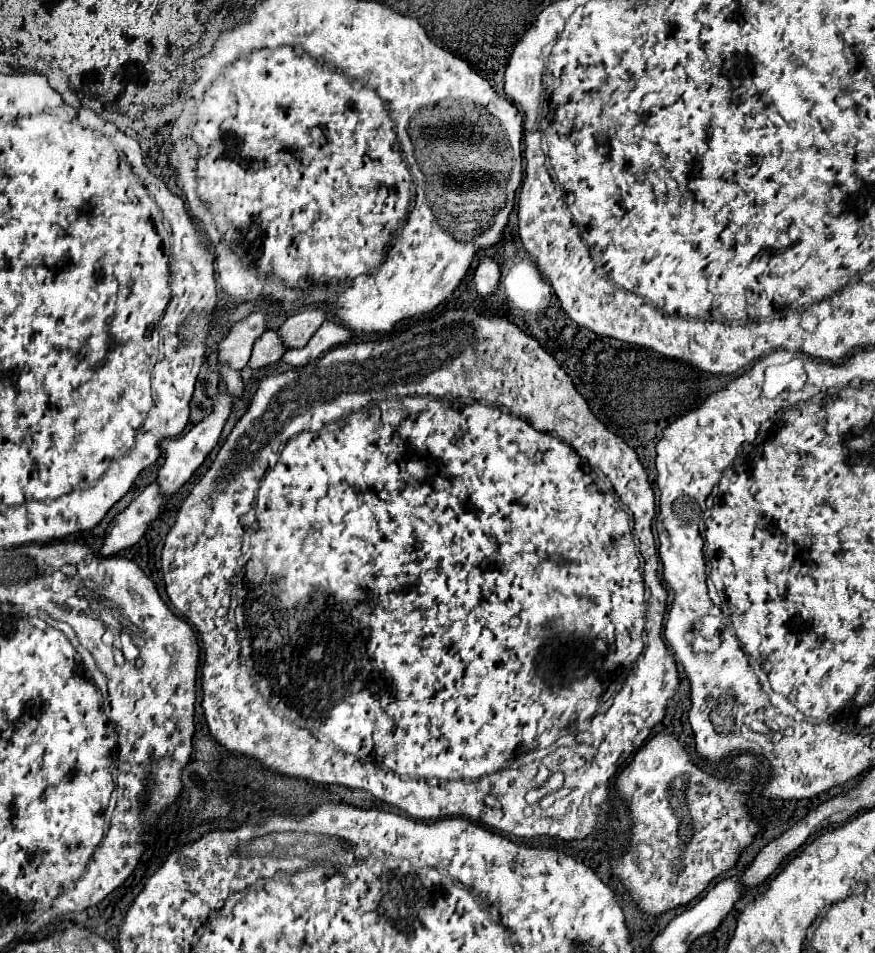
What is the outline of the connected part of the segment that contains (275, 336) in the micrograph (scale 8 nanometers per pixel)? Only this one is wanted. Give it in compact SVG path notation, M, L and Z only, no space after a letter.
M271 329L267 333L263 333L263 337L253 347L253 355L249 359L249 367L259 369L259 367L265 367L269 363L279 361L285 355L285 351L287 351L283 339L279 339L279 337L281 335L277 331L271 331Z

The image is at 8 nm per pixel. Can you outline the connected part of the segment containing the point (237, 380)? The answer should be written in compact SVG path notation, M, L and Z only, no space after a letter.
M221 363L221 377L223 377L223 383L227 387L231 387L231 393L233 395L241 395L243 393L243 381L241 381L241 373L227 367L227 363Z

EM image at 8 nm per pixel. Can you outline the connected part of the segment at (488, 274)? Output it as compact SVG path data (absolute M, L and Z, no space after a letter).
M485 253L479 255L479 265L475 269L475 275L473 275L473 281L475 281L475 287L477 287L477 293L487 297L487 295L493 295L495 293L495 287L497 287L497 281L499 281L499 265L493 257L487 257Z

